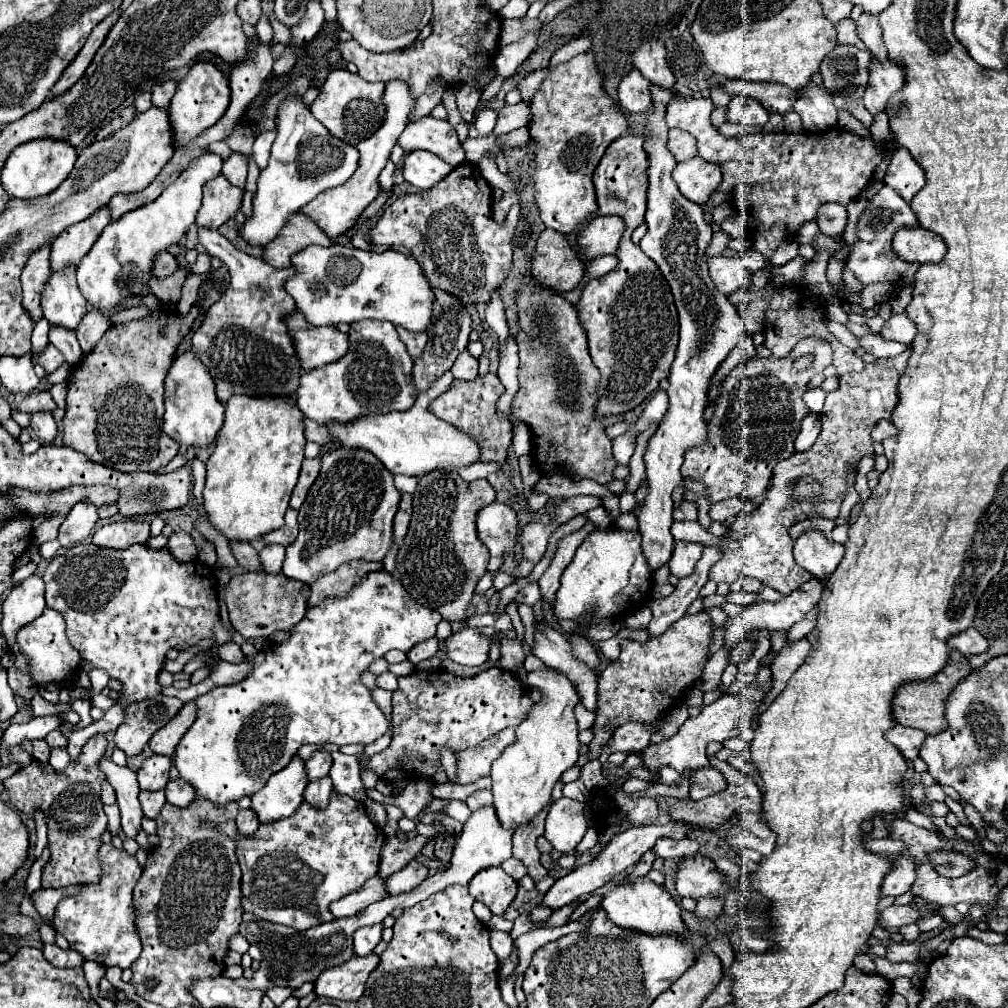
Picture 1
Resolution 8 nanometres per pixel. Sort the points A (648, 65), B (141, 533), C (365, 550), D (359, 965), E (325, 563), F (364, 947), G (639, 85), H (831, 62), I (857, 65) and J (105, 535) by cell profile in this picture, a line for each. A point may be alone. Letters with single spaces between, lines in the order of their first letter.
A
B J
C E
D
F
G
H I

